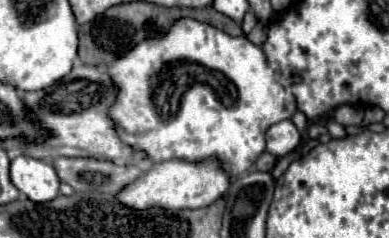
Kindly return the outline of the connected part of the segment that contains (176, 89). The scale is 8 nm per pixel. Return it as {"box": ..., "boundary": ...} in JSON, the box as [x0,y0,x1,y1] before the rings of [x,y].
{"box":[110,18,298,176],"boundary":[[[182,18],[178,22],[172,24],[170,32],[164,34],[162,38],[152,38],[152,40],[144,40],[140,42],[138,46],[134,46],[128,54],[120,56],[112,66],[110,66],[110,76],[112,80],[116,82],[116,86],[120,88],[120,94],[116,96],[116,102],[112,106],[112,118],[116,122],[116,130],[120,134],[120,138],[134,146],[136,150],[144,150],[148,152],[150,160],[152,162],[162,162],[162,160],[170,160],[170,158],[186,158],[190,162],[194,160],[202,160],[202,158],[208,158],[208,156],[218,156],[222,162],[224,162],[224,168],[230,170],[234,176],[240,176],[244,174],[254,162],[256,158],[264,152],[264,132],[268,130],[268,126],[280,122],[280,120],[286,120],[286,118],[292,118],[294,112],[296,112],[296,98],[294,94],[288,90],[288,86],[296,84],[298,82],[298,76],[284,76],[276,70],[272,70],[268,66],[268,60],[266,60],[266,54],[262,52],[260,46],[254,46],[246,36],[228,36],[226,32],[222,30],[216,30],[212,28],[210,24],[202,24],[198,20],[190,20],[190,18]]]}

